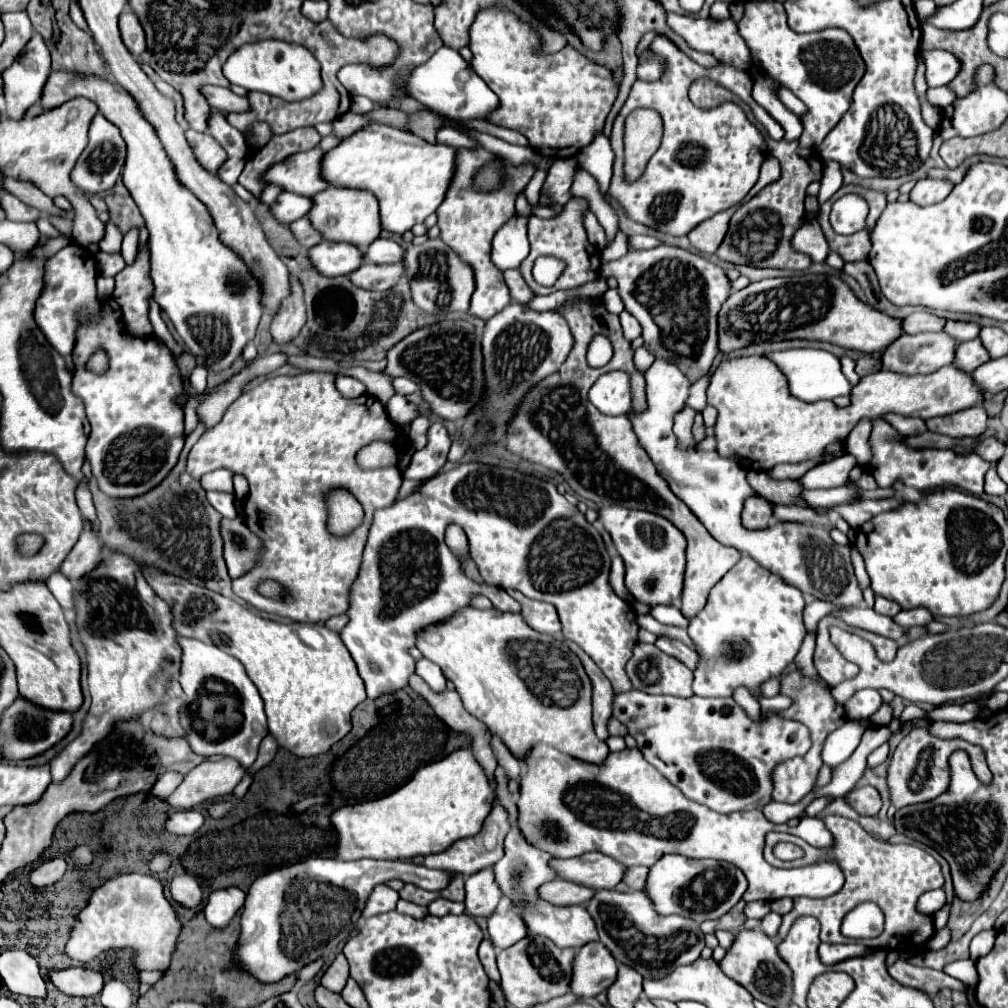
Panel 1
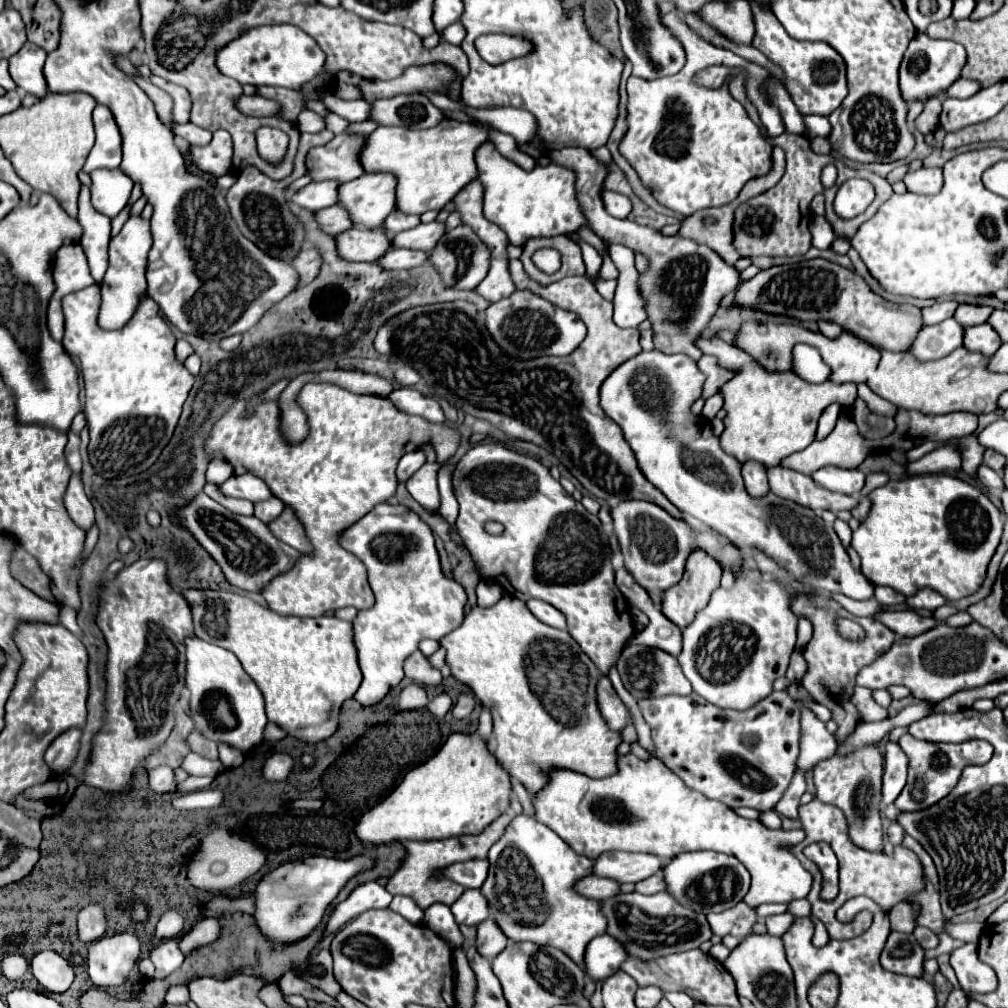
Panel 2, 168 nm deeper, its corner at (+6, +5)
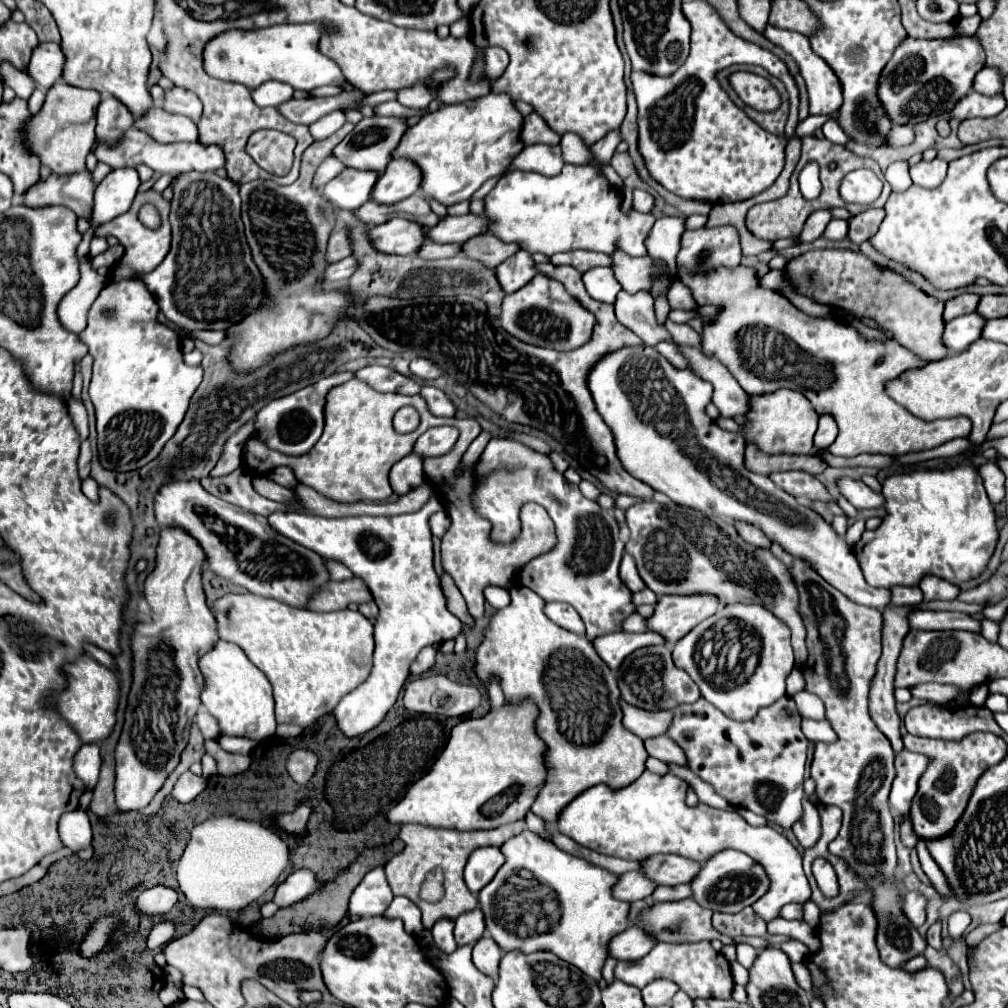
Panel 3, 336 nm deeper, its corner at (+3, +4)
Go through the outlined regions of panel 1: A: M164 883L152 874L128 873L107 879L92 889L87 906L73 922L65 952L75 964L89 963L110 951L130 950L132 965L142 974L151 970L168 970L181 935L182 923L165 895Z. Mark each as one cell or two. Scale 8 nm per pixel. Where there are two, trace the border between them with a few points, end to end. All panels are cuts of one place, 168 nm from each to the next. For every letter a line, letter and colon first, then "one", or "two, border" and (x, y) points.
A: one

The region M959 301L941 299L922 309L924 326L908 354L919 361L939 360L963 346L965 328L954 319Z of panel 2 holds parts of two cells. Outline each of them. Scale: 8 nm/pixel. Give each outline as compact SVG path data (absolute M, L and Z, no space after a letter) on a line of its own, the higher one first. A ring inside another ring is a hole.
M953 298L941 299L939 302L934 303L931 307L922 309L922 318L924 326L931 326L950 317L954 317L955 310L959 308L959 301Z
M954 317L923 326L908 354L919 361L939 360L963 346L965 328Z

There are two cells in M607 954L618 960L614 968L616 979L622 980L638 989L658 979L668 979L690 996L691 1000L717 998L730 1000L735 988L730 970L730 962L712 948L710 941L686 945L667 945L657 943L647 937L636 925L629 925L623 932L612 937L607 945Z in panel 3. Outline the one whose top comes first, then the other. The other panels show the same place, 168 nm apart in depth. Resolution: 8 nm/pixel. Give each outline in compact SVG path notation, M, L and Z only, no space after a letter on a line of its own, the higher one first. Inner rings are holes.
M629 925L623 932L612 937L607 945L610 958L620 962L630 962L643 958L657 942L649 939L636 925Z
M710 941L695 942L686 945L667 945L656 943L655 946L639 960L618 962L614 968L616 979L622 980L638 989L658 979L668 979L690 996L691 1000L717 998L730 1000L735 988L730 970L730 962L712 948Z

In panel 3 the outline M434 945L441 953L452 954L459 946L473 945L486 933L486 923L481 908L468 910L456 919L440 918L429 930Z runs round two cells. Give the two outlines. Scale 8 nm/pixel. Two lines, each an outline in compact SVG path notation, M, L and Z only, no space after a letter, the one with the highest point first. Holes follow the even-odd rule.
M481 908L468 910L454 919L454 937L457 938L458 946L465 944L473 945L486 933L486 923Z
M440 918L429 930L434 941L434 945L440 949L441 953L452 954L459 948L457 938L454 937L454 919Z

